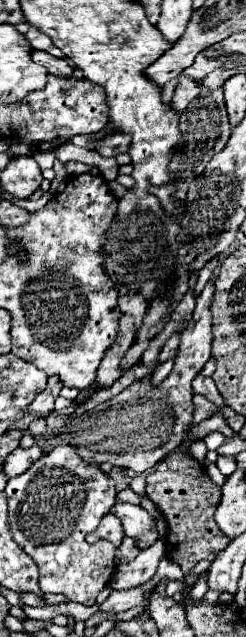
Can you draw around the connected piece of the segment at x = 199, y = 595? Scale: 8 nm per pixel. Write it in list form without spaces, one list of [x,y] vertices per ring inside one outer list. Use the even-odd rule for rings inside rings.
[[[201,574],[198,577],[198,581],[192,587],[188,597],[184,598],[182,605],[185,606],[186,599],[202,599],[205,593],[208,591],[206,577]]]

